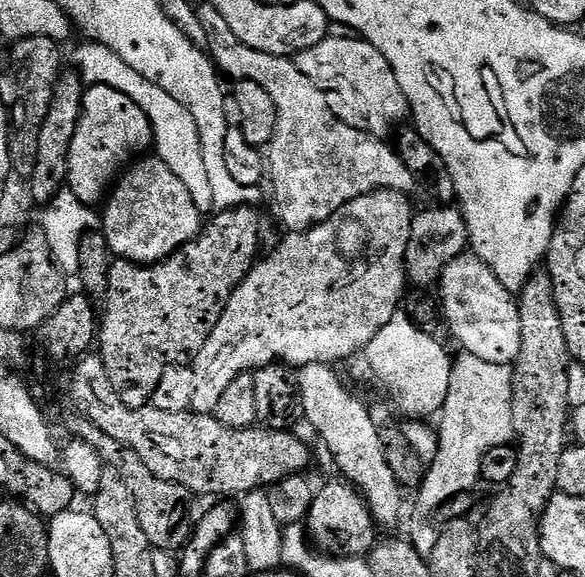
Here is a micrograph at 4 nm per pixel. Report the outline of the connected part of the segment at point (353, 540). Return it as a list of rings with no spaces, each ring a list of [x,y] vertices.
[[[345,480],[318,486],[308,515],[308,532],[317,549],[340,558],[360,558],[369,555],[379,541],[379,527],[370,514],[365,498],[357,486]]]

